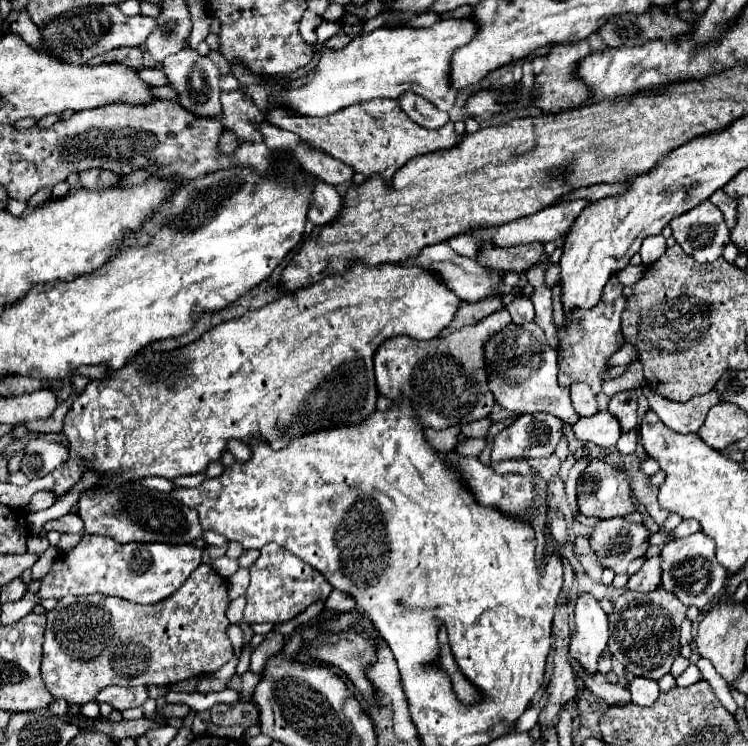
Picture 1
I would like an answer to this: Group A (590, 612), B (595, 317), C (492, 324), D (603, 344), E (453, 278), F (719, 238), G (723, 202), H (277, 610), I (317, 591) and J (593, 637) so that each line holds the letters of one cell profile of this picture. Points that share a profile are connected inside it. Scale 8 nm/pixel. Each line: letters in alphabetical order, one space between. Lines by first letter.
A J
B D
C
E
F
G
H I

